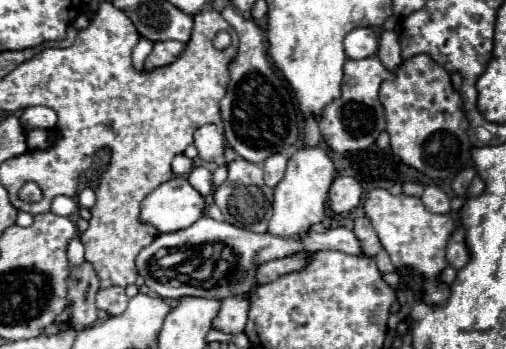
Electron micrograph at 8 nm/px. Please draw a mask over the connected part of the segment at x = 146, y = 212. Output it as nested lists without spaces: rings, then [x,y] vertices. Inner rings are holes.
[[[174,177],[142,201],[140,219],[154,225],[158,233],[172,233],[190,227],[204,215],[204,209],[206,197],[186,177]]]

